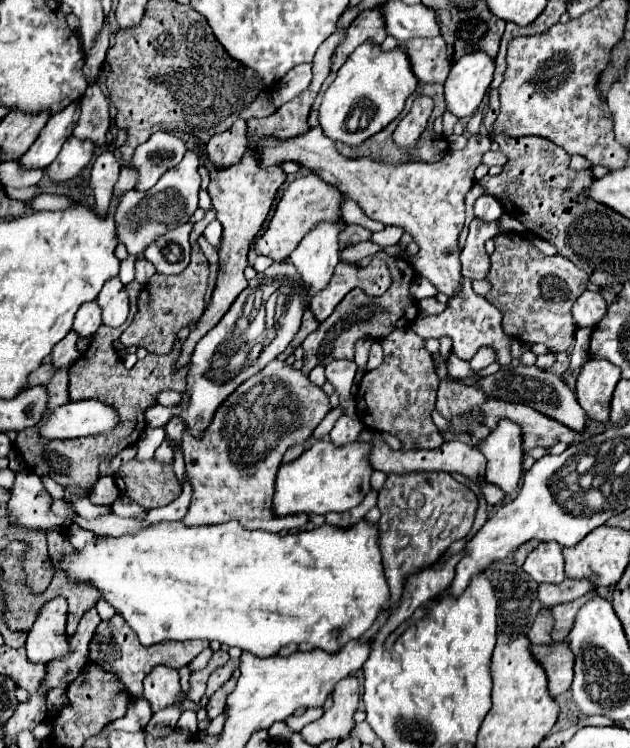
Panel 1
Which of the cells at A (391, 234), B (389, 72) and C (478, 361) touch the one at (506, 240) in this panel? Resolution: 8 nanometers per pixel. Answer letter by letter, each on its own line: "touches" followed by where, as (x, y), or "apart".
A: apart
B: apart
C: apart

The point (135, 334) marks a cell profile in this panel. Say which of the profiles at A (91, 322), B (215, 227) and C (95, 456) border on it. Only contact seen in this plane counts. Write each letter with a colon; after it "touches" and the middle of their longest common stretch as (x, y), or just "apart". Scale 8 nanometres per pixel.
A: apart
B: touches (206, 225)
C: touches (135, 313)

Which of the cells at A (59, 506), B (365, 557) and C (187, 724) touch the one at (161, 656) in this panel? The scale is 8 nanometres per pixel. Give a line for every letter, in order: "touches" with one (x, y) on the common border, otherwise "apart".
A: apart
B: touches (160, 641)
C: apart

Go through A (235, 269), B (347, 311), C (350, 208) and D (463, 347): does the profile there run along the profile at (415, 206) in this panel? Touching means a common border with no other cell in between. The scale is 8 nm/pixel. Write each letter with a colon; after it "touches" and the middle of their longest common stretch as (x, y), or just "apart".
A: touches (259, 161)
B: touches (413, 266)
C: touches (363, 211)
D: touches (459, 290)

